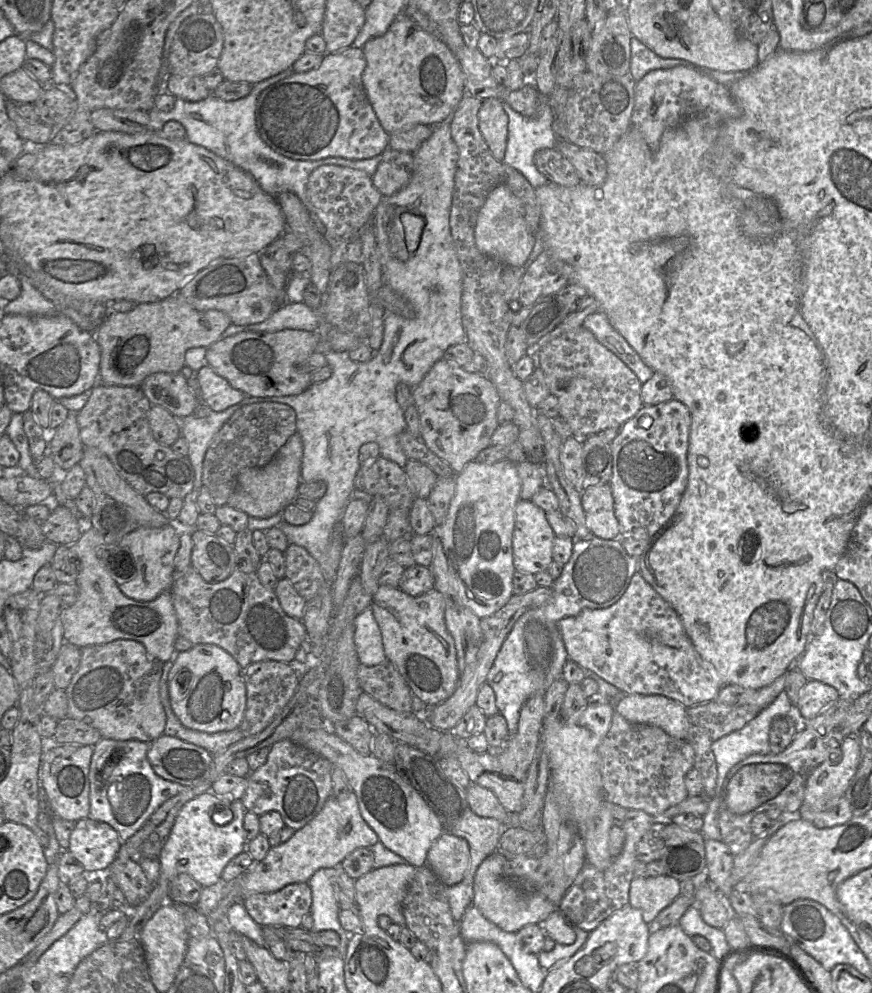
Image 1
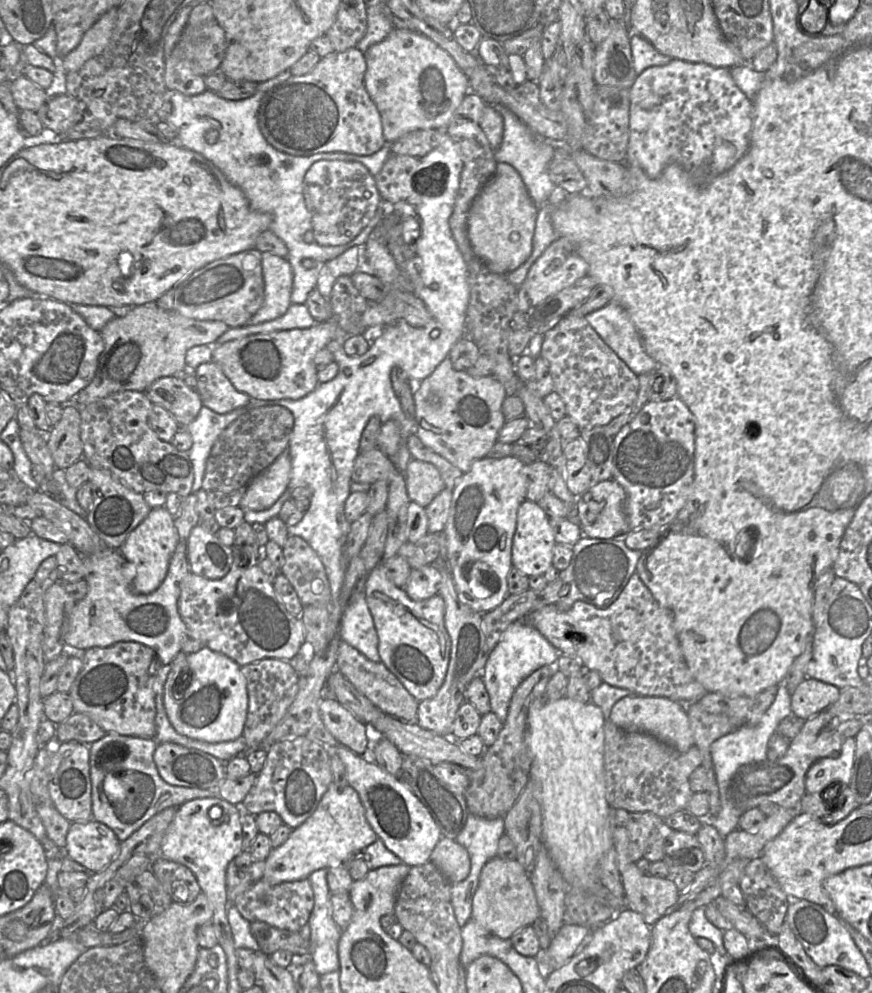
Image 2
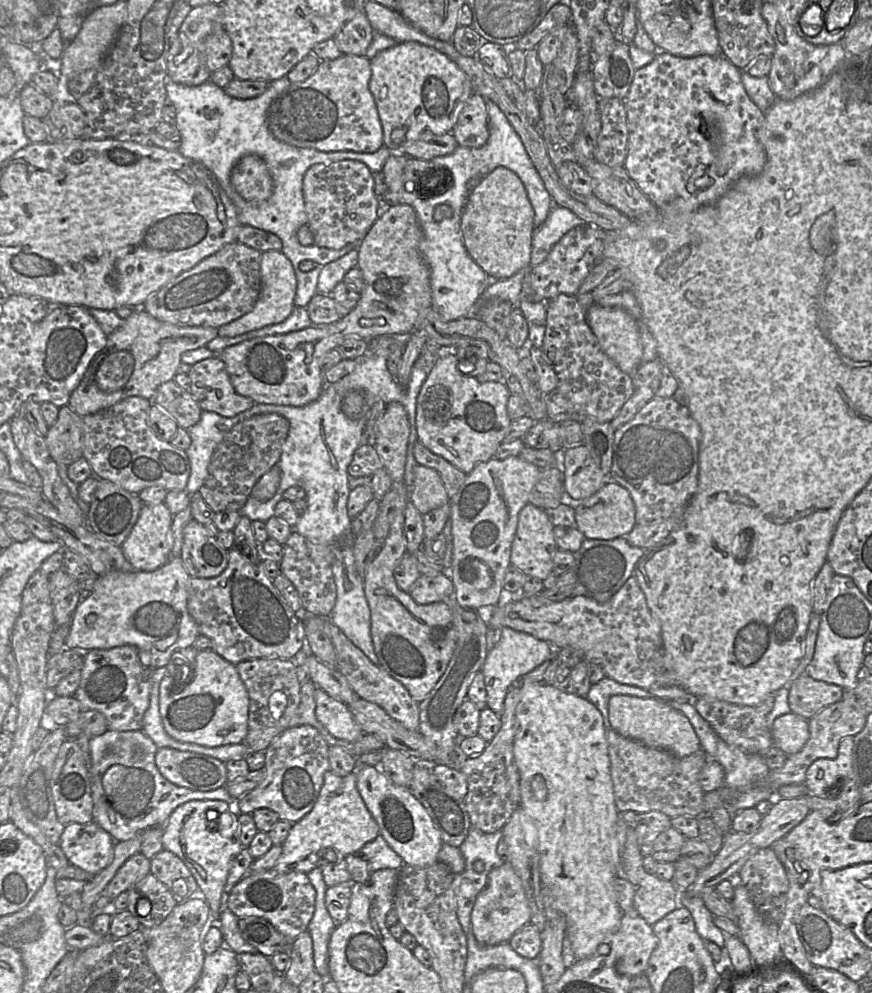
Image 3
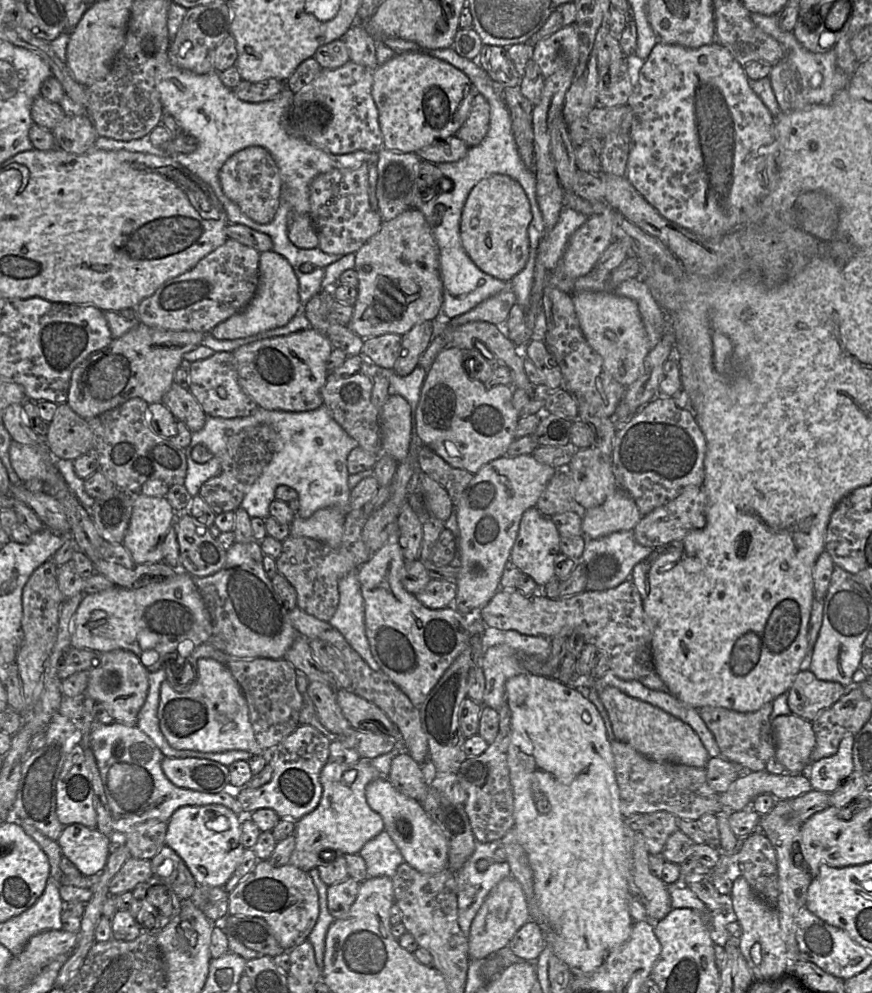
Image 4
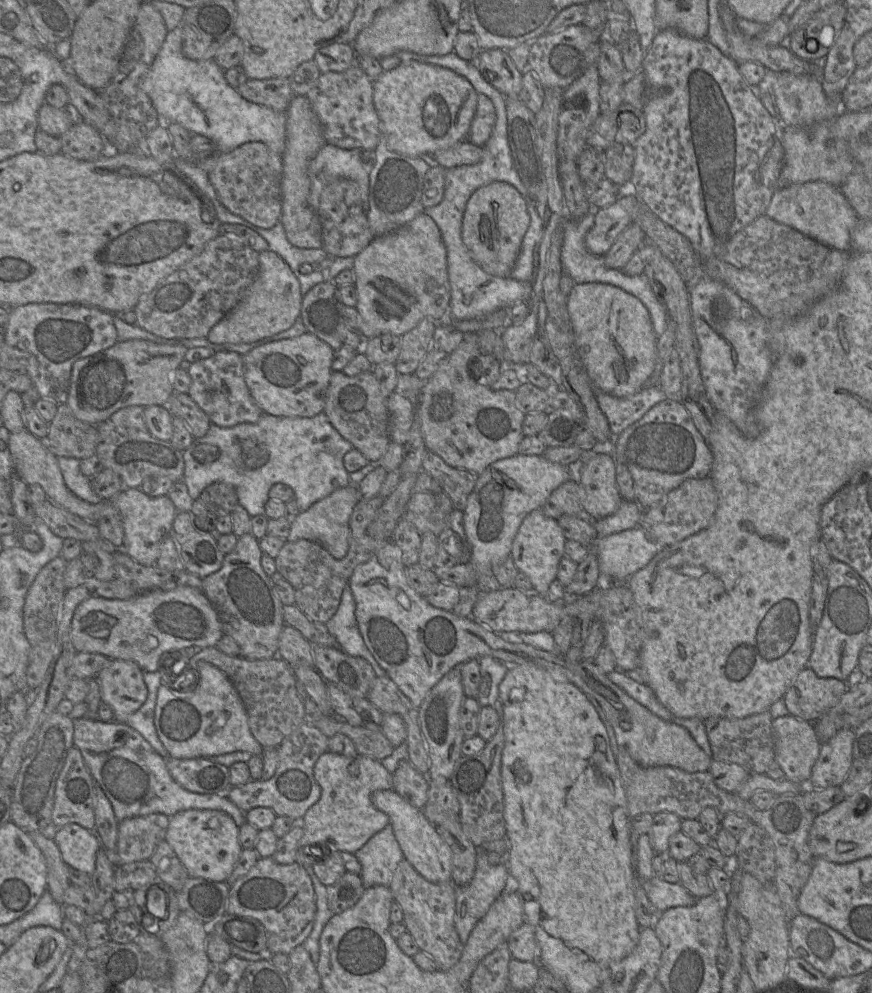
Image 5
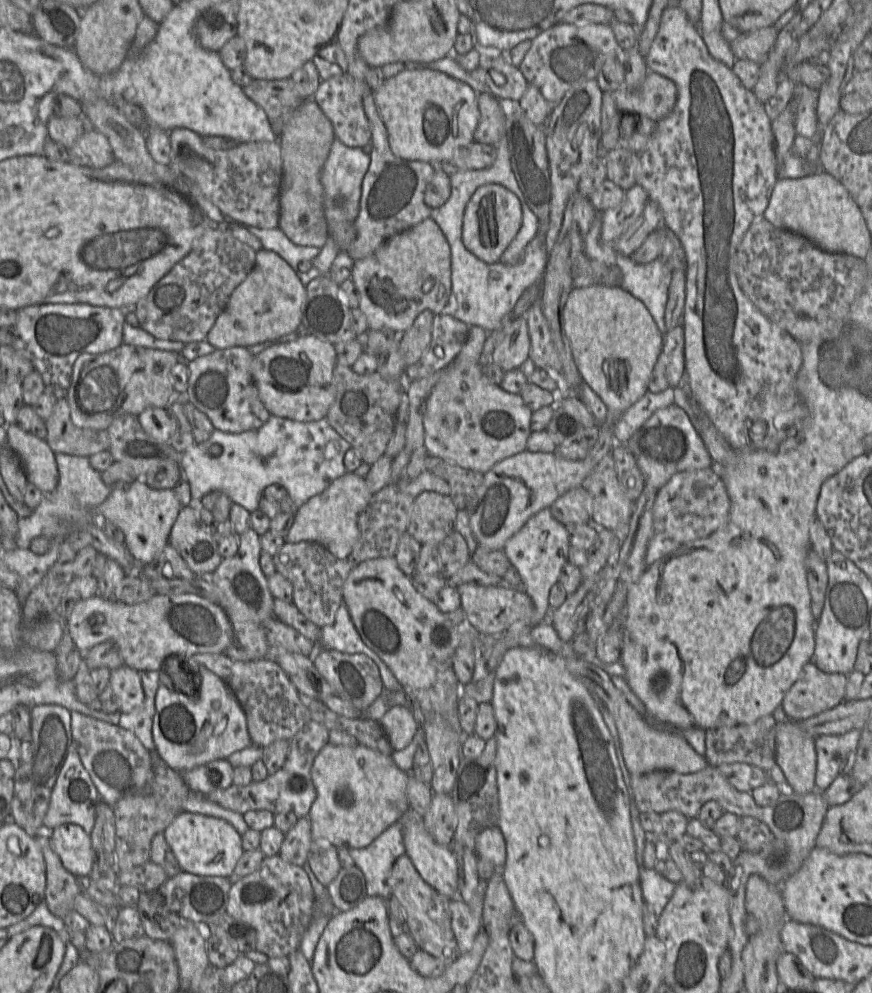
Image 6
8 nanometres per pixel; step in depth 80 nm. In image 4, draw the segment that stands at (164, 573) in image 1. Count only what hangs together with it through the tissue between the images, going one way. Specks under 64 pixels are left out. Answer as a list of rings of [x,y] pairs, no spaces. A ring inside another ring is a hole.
[[[140,492],[132,494],[132,514],[123,546],[136,564],[154,564],[163,561],[163,543],[177,515],[165,496],[150,497]]]

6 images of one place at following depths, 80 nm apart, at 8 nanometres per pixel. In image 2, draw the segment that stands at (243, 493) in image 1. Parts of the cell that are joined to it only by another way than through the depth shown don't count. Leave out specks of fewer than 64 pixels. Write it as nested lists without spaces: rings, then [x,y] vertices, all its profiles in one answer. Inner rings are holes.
[[[288,447],[264,471],[247,486],[239,507],[263,511],[273,506],[288,488],[291,474],[291,458]]]

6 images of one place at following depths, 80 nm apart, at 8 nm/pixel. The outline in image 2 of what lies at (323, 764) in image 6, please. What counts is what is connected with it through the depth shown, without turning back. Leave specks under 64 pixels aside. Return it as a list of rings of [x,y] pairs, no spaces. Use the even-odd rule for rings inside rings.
[[[331,783],[314,813],[293,829],[288,839],[273,848],[265,861],[262,880],[271,885],[308,879],[318,869],[342,864],[354,852],[363,850],[378,839],[368,823],[357,791],[350,785],[339,787]]]

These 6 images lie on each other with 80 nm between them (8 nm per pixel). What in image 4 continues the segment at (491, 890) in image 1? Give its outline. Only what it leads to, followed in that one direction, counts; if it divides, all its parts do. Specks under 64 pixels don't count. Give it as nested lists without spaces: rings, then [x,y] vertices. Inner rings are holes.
[[[512,876],[503,879],[486,897],[472,921],[468,937],[470,959],[488,959],[505,949],[516,932],[529,920],[528,904],[520,883]]]

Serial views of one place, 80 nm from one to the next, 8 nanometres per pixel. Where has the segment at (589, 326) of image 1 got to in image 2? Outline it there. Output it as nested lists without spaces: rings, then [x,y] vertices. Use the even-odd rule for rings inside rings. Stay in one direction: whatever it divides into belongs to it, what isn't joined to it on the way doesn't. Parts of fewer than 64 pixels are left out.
[[[614,301],[584,317],[637,376],[654,371],[660,365],[646,353],[641,337],[627,312]]]

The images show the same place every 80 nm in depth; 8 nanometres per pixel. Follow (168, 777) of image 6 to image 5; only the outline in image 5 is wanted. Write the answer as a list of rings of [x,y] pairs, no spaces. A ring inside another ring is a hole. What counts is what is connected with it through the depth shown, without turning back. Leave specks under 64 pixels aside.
[[[160,813],[127,818],[118,822],[118,837],[115,851],[117,864],[149,860],[157,845],[165,839],[170,817]]]

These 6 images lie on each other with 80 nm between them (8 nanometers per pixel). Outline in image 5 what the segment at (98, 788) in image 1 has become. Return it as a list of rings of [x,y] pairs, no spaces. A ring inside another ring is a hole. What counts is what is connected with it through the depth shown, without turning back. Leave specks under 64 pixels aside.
[[[73,719],[73,745],[77,747],[95,782],[110,801],[118,822],[152,813],[171,817],[189,809],[217,810],[230,815],[238,827],[246,816],[225,794],[200,794],[178,784],[166,767],[166,759],[126,723],[98,719]]]

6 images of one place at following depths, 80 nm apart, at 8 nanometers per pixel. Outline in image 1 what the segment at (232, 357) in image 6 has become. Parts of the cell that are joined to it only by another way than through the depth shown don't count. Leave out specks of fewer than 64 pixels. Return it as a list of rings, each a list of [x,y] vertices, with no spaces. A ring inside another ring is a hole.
[[[209,365],[196,372],[196,377],[202,389],[201,403],[213,411],[221,412],[240,403],[246,394],[233,388],[230,383],[216,373]]]

